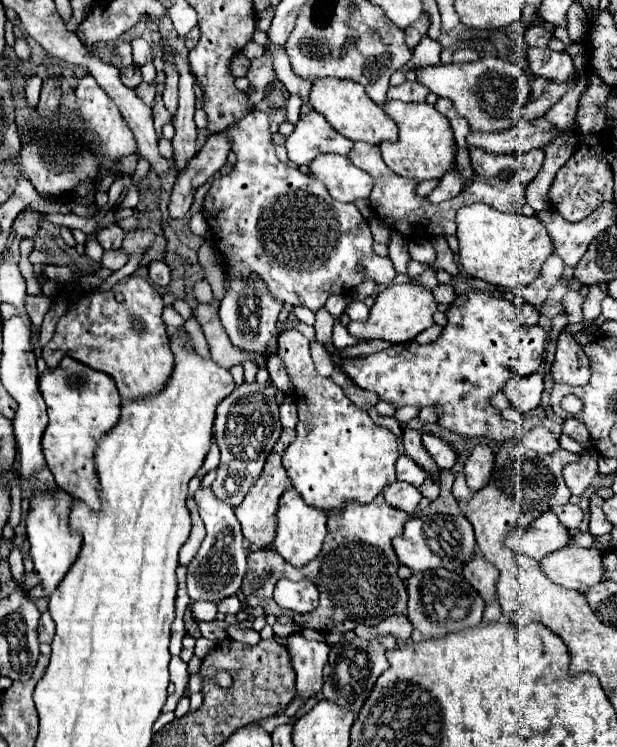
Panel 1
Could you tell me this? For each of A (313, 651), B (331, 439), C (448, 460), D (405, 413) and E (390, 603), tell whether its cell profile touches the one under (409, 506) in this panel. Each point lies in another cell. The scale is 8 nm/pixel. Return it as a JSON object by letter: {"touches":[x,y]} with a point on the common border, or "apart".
{"A":"apart","B":{"touches":[388,485]},"C":"apart","D":"apart","E":{"touches":[393,506]}}

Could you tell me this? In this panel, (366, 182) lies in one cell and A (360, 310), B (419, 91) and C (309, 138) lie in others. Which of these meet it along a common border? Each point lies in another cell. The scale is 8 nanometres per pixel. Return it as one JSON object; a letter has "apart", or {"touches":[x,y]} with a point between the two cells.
{"A":"apart","B":"apart","C":{"touches":[327,153]}}

